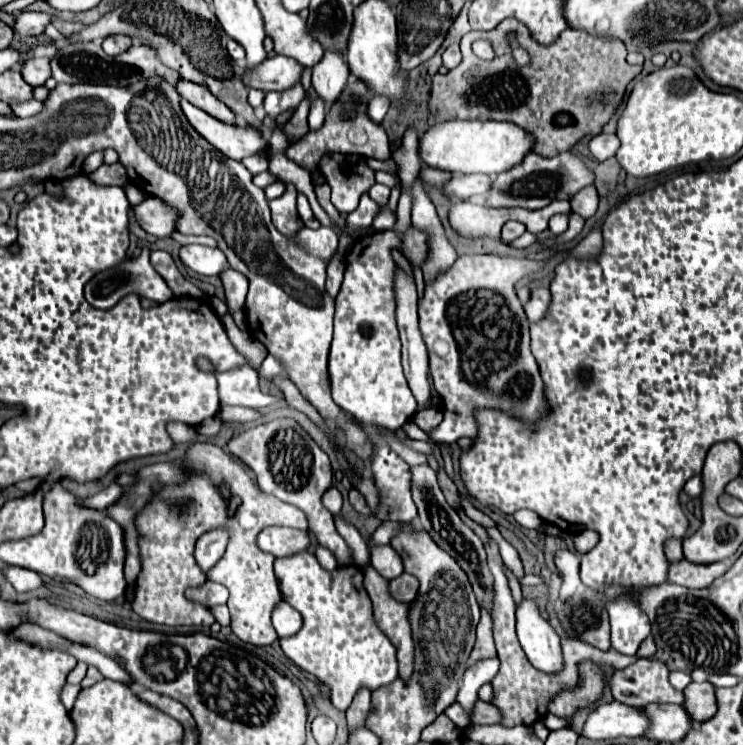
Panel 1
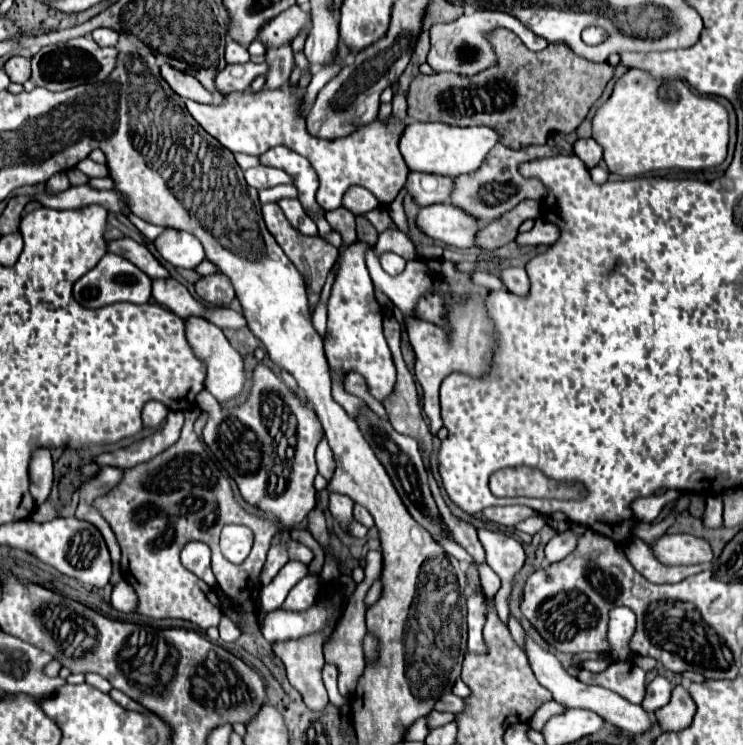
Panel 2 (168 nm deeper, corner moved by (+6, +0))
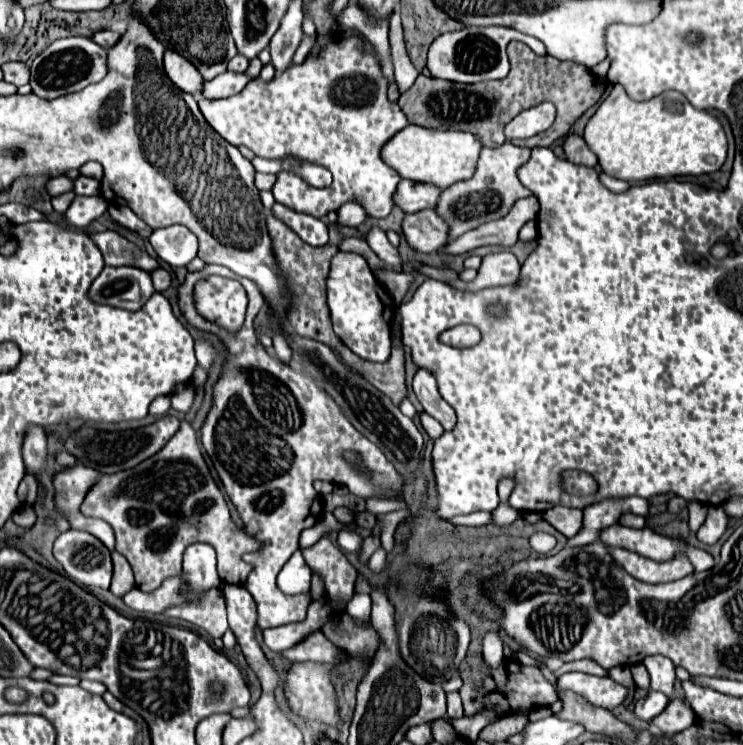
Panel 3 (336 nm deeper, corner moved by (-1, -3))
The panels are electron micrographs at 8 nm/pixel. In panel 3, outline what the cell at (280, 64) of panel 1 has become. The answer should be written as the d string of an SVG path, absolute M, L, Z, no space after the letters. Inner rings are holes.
M223 72L223 74L215 76L213 80L205 80L205 82L203 82L203 96L209 98L209 100L233 96L233 94L241 92L249 80L251 80L251 78L245 76L245 74Z

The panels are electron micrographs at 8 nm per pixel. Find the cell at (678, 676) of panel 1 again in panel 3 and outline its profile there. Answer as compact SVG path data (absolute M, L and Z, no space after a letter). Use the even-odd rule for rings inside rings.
M649 690L645 698L641 698L639 702L635 702L633 712L635 712L635 716L637 716L637 718L641 718L641 720L647 720L647 722L649 722L651 718L659 716L659 714L665 710L667 702L669 702L669 698L667 698L665 694L655 692L655 690Z

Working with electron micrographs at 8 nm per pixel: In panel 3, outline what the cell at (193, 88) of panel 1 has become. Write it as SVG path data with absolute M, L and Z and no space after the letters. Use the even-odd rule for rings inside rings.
M167 48L163 64L165 64L165 74L177 88L181 88L183 92L189 92L193 96L201 94L203 76L199 74L199 70L195 70L195 66L185 56Z

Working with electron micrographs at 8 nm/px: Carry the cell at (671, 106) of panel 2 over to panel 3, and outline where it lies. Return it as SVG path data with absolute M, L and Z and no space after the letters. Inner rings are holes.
M613 84L609 96L601 102L597 112L587 122L583 140L587 146L591 146L591 152L597 154L599 166L605 174L627 182L711 174L723 166L727 156L727 138L719 120L709 112L695 110L681 92L663 92L647 102L635 102L623 92L619 84Z

